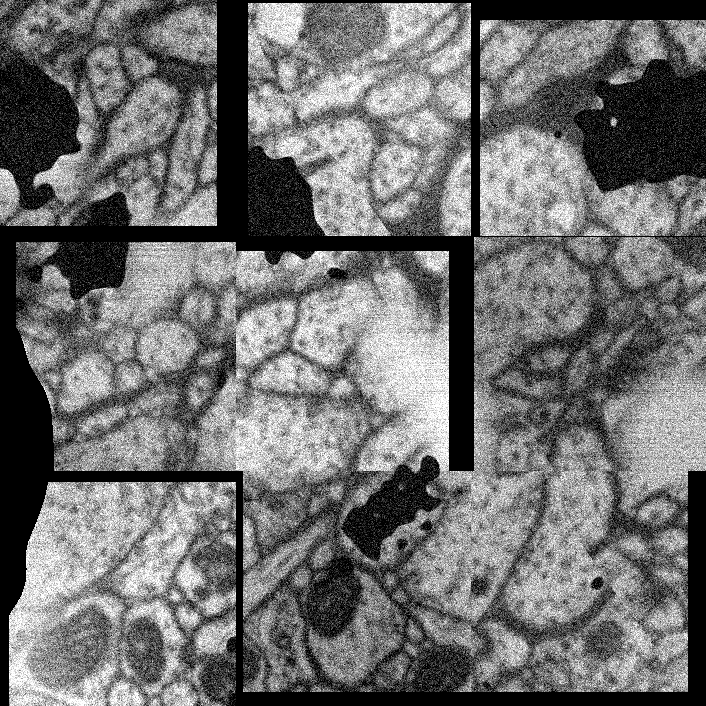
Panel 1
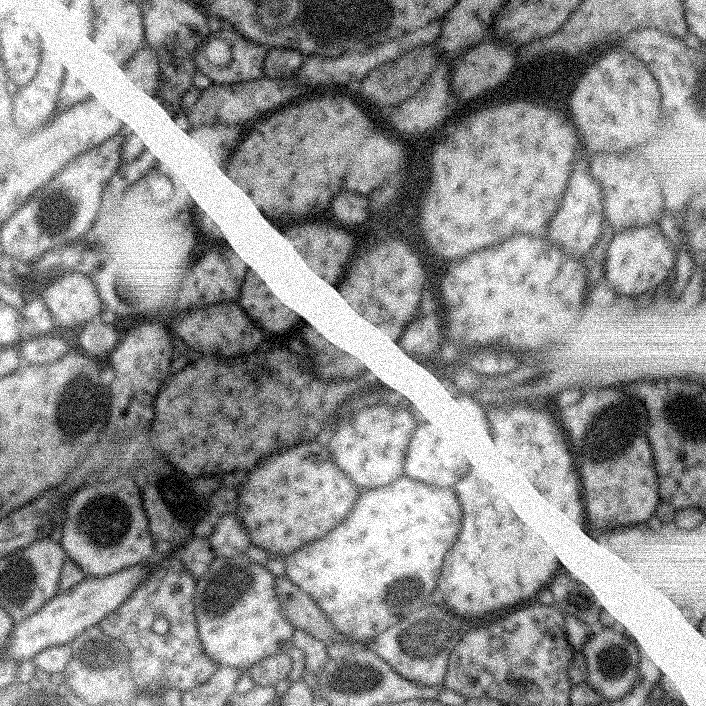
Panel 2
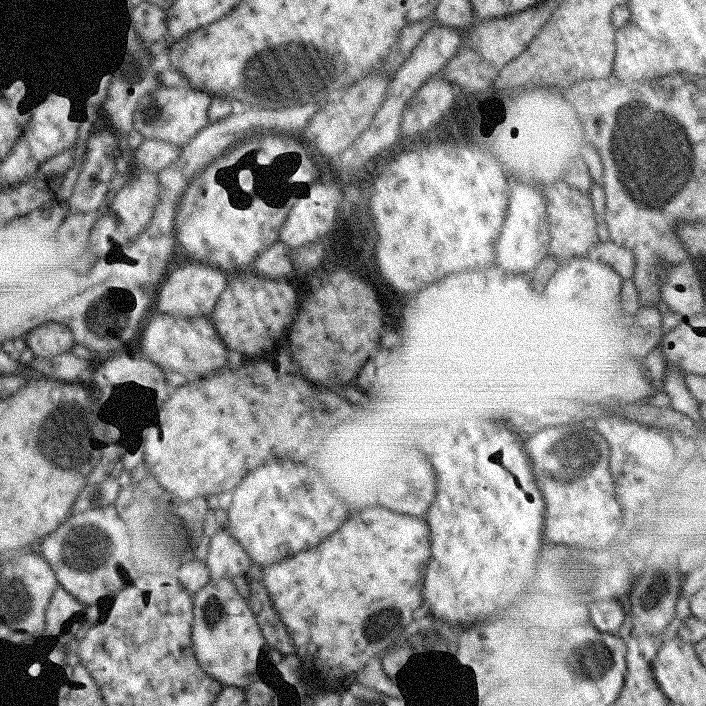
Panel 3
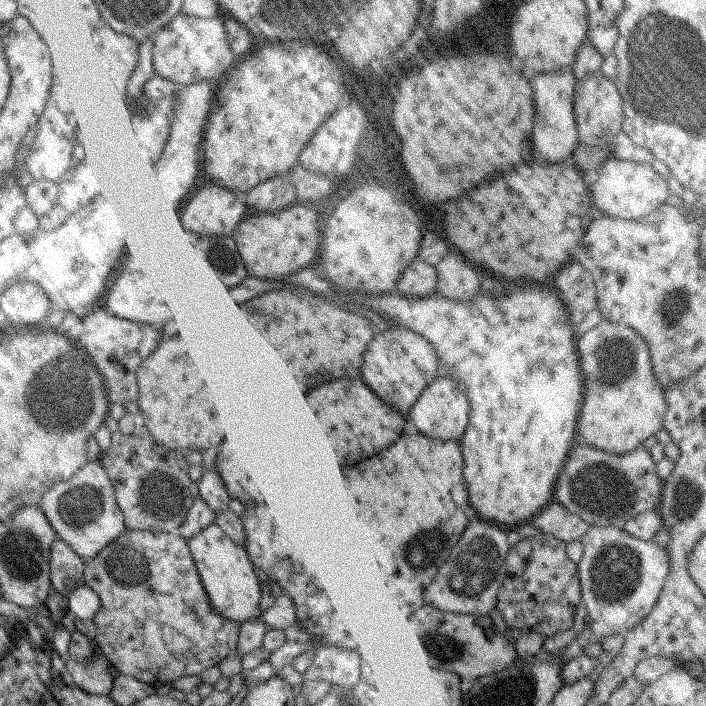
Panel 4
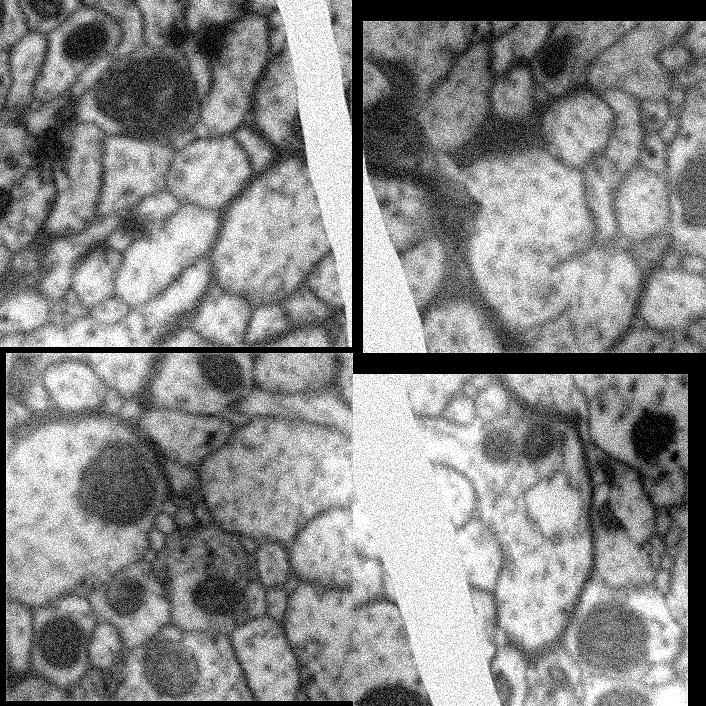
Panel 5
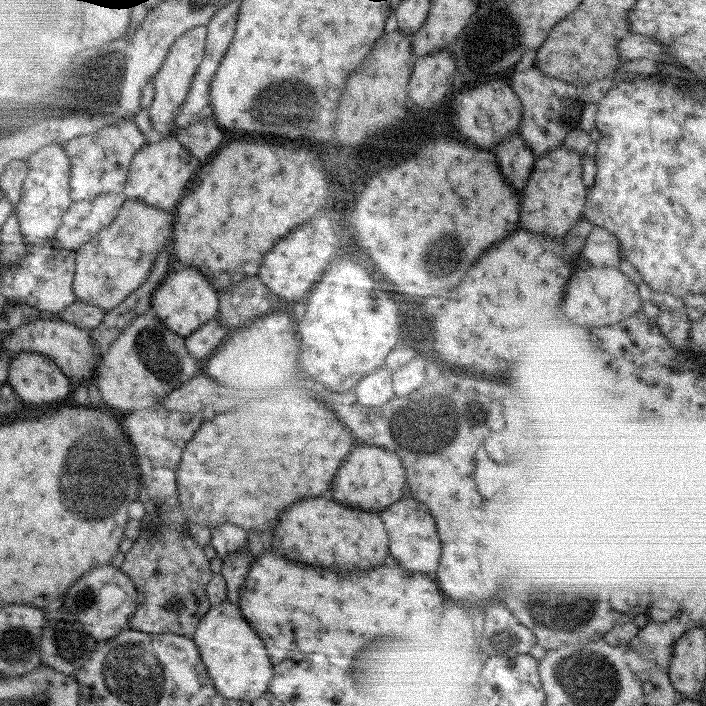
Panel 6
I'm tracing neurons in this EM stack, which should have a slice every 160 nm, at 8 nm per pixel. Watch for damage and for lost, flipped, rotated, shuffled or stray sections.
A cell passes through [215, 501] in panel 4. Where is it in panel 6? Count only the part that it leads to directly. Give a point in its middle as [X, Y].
[226, 540]

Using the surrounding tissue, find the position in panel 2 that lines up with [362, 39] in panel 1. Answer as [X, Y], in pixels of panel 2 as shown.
[358, 31]

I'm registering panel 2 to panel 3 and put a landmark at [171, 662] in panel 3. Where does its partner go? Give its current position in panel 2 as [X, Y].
[175, 632]

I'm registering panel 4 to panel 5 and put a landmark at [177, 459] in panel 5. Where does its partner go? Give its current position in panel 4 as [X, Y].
[118, 362]

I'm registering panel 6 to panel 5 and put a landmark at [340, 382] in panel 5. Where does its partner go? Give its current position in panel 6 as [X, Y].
[304, 375]

